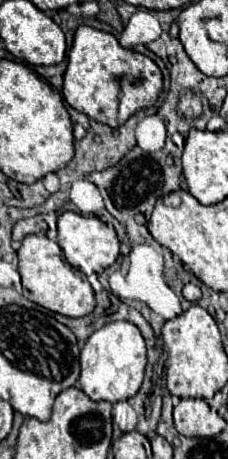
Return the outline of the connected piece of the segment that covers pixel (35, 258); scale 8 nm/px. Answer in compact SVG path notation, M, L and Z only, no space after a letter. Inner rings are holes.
M28 235L22 241L18 249L18 271L26 299L66 317L84 317L94 311L94 291L88 279L80 277L80 273L70 267L58 243L46 235Z

